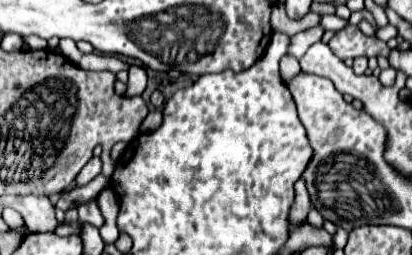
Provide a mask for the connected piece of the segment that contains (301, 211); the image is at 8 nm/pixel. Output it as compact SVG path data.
M300 179L294 189L296 189L296 201L294 201L292 211L290 211L290 223L292 225L302 223L308 215L308 209L310 209L310 197L308 197L308 189L304 185L304 179Z

